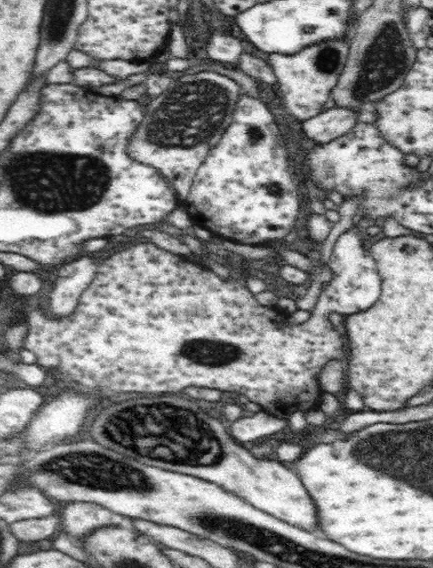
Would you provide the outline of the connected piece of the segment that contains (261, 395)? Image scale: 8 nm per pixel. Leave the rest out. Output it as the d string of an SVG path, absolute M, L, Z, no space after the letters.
M362 221L358 227L348 229L346 233L340 235L336 241L332 254L329 258L329 266L332 270L332 281L323 289L317 298L316 305L311 311L311 316L304 323L286 324L286 317L290 313L282 308L271 308L260 305L256 301L255 295L248 288L242 286L237 280L231 277L222 279L214 274L212 270L205 269L191 261L188 256L174 255L169 251L158 249L152 242L138 243L130 248L118 251L102 262L98 263L95 278L90 285L82 292L78 299L76 309L72 311L72 315L66 317L52 318L46 314L37 305L34 305L27 316L27 334L23 339L23 347L32 351L36 356L36 363L42 368L46 368L51 379L62 380L64 382L74 381L80 383L84 387L95 388L97 384L102 384L112 393L182 393L186 387L208 387L220 391L238 391L245 397L248 397L252 403L257 403L266 413L278 417L278 419L286 419L294 413L294 411L310 411L314 407L320 405L320 397L322 397L322 388L318 385L318 375L322 371L322 367L332 361L332 359L345 359L344 341L342 335L334 331L334 325L328 325L330 315L332 313L340 313L340 315L348 316L360 311L370 309L381 294L381 277L378 275L377 265L372 254L368 250L369 242L366 241L362 231L373 225L373 222Z

